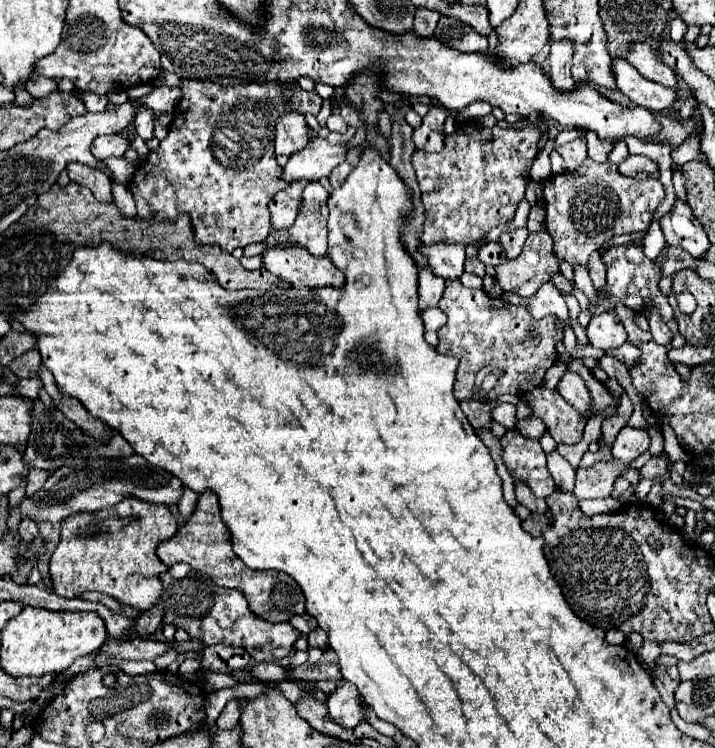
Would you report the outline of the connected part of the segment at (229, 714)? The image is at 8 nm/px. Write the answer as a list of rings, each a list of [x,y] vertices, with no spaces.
[[[240,700],[228,702],[226,708],[224,708],[224,712],[220,714],[216,726],[218,726],[220,730],[230,730],[230,728],[234,728],[234,726],[238,724],[238,718],[240,718],[238,714],[240,714]]]

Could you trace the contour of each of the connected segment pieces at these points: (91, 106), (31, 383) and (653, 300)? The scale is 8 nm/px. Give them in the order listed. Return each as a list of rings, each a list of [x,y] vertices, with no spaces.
[[[78,92],[78,98],[84,102],[86,110],[93,113],[101,113],[107,110],[108,97],[107,95],[94,94],[94,92]]]
[[[28,378],[28,380],[20,380],[16,390],[20,392],[20,396],[24,398],[30,398],[30,400],[36,400],[38,398],[38,390],[42,388],[42,382],[38,378]]]
[[[624,244],[624,246],[618,246],[618,248],[608,248],[606,252],[602,252],[602,262],[606,266],[606,286],[604,286],[606,298],[599,299],[597,303],[589,303],[588,314],[590,316],[598,316],[602,312],[610,312],[618,304],[624,304],[632,312],[640,312],[644,308],[656,306],[658,312],[660,312],[660,316],[662,316],[662,320],[668,324],[670,332],[678,334],[678,324],[674,320],[672,306],[668,304],[668,300],[658,290],[658,282],[662,278],[660,266],[656,262],[650,262],[644,256],[642,248],[638,248],[634,244]]]

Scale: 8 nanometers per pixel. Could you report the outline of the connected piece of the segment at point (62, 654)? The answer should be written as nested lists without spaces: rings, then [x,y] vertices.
[[[26,606],[2,630],[2,670],[8,676],[60,674],[76,658],[96,652],[106,638],[106,626],[96,612],[44,612],[44,608]]]

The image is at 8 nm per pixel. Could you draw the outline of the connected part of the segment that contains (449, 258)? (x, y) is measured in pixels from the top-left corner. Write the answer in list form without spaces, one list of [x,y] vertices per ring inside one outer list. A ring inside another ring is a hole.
[[[440,242],[440,244],[420,244],[418,252],[422,252],[428,260],[430,270],[434,272],[434,276],[440,278],[460,278],[464,272],[464,260],[466,260],[466,246],[464,244],[448,244],[448,242]]]

